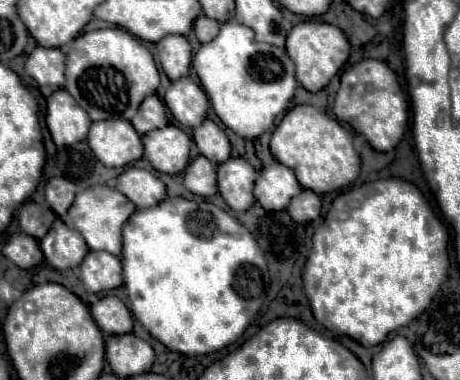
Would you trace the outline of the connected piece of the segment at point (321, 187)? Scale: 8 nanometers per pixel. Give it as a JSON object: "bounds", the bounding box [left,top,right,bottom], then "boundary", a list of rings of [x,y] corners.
{"bounds":[271,105,359,195],"boundary":[[[313,105],[293,107],[277,125],[271,137],[273,157],[295,171],[303,189],[317,195],[349,185],[359,175],[359,155],[353,149],[353,135],[345,131],[335,119]]]}

